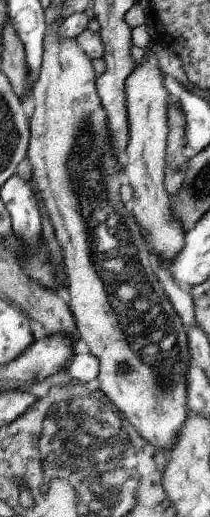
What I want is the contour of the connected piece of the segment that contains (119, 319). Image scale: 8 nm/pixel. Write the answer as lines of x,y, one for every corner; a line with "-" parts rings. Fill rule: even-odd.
56,19
49,25
44,37
41,72
31,91
34,115
29,119
27,156
32,166
32,181
42,197
56,241
62,249
68,284
66,298
78,324
76,334
78,339
88,344
89,353
99,362
96,382
104,396
120,409
120,413
140,431
142,437
148,439
156,449
171,452
189,414
187,393
191,351
187,334
156,279
154,260
150,257
148,243
134,214
127,210
122,220
119,214
107,212
107,199
118,199
118,183
106,182
115,173
116,164
121,162
112,149
108,117
100,100
91,59
74,39
56,35
56,29
62,23
62,19

